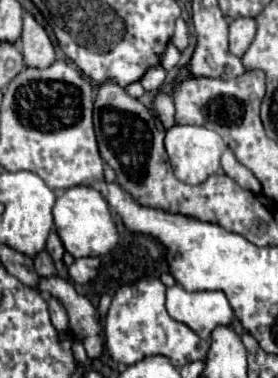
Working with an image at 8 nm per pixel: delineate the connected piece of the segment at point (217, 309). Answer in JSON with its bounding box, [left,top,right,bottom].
[166,284,232,340]

